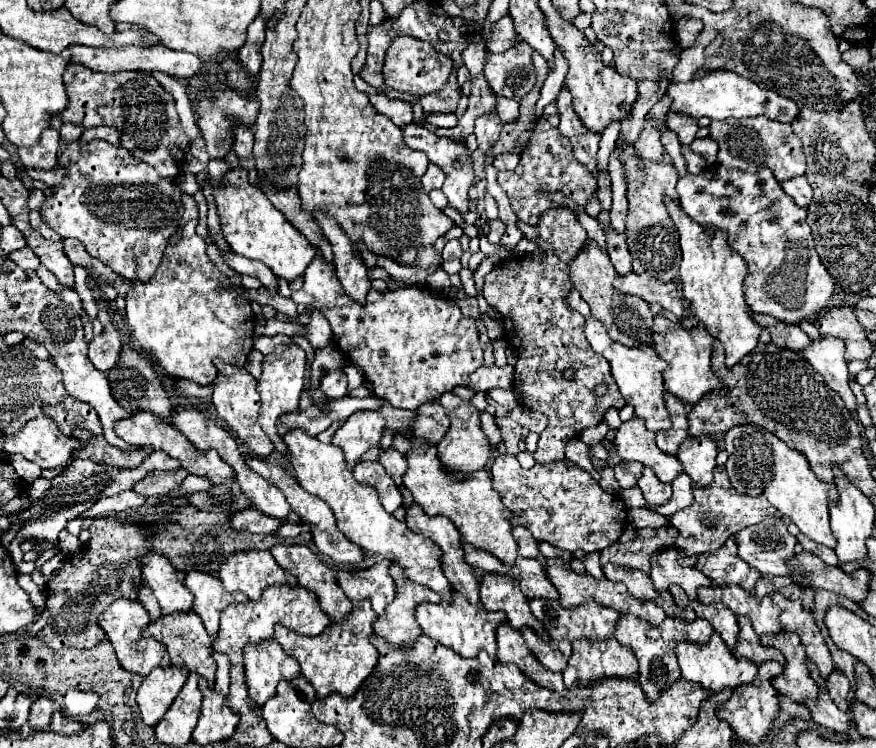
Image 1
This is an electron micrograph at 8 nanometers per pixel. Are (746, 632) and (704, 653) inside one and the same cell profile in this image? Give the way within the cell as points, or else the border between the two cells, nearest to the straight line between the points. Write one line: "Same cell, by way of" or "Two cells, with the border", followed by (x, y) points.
Two cells, with the border (733, 651), (734, 656), (744, 657), (747, 661), (752, 661), (754, 662), (754, 664), (757, 664), (758, 666)

